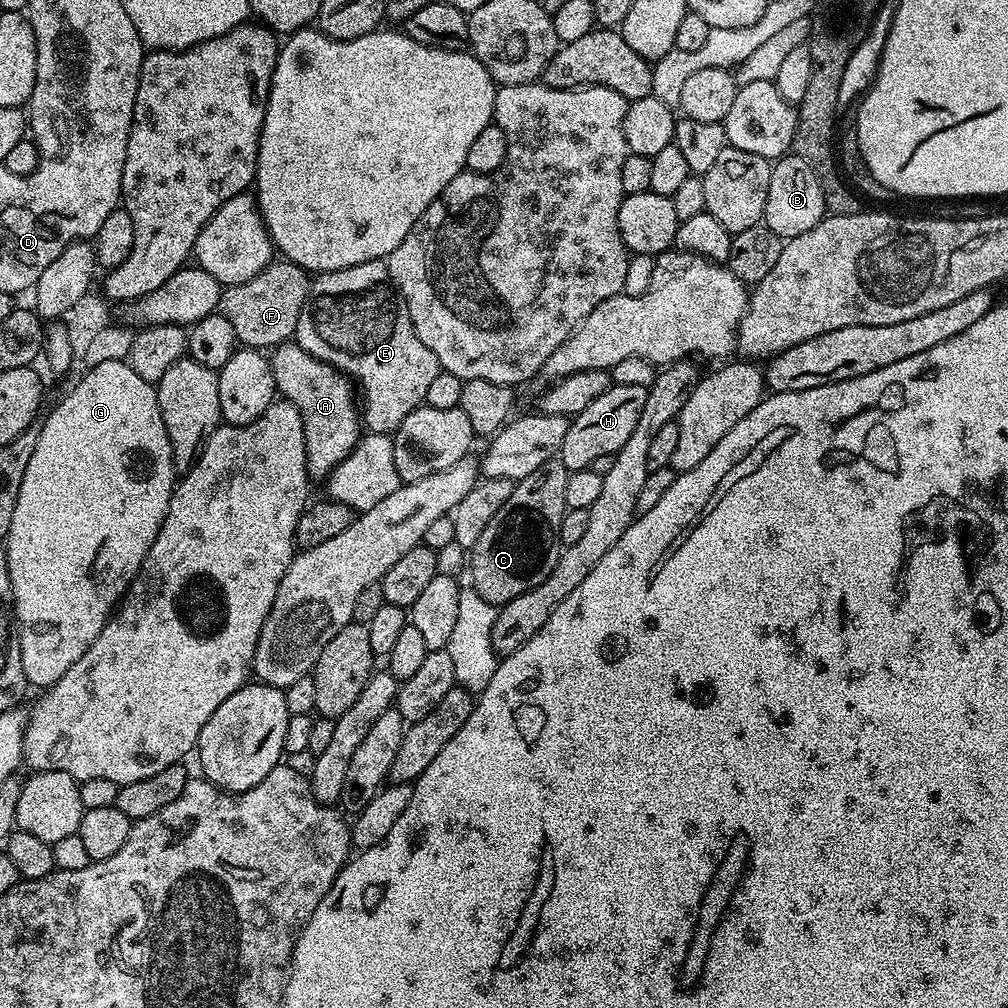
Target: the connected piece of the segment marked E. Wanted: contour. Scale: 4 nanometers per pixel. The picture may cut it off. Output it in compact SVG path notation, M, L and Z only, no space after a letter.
M371 260L358 266L346 266L346 270L319 273L308 285L308 297L298 318L294 343L302 346L306 354L354 378L362 393L362 424L368 432L395 432L398 426L402 426L406 414L424 404L426 389L442 371L438 358L434 358L433 352L422 346L418 334L414 334L406 302L393 286L384 260Z

